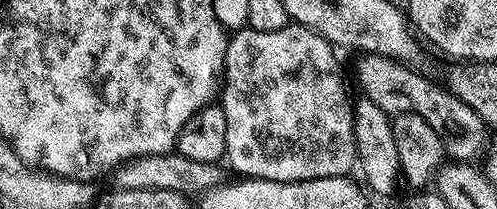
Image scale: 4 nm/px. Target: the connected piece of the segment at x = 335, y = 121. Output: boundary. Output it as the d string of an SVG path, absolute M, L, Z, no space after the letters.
M296 25L275 29L275 33L259 33L246 27L229 35L219 105L227 117L225 159L238 171L238 176L267 181L307 181L349 175L352 167L354 170L357 163L354 100L349 99L336 54L333 44L322 35Z

